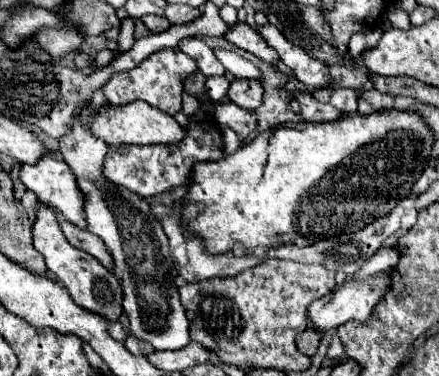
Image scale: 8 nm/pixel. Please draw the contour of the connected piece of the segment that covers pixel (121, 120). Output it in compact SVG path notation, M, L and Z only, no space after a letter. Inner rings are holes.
M130 102L126 106L104 106L94 118L90 118L90 108L82 112L84 124L92 130L94 136L102 138L108 146L122 144L176 144L186 136L186 128L180 126L170 114L146 106L146 102Z

